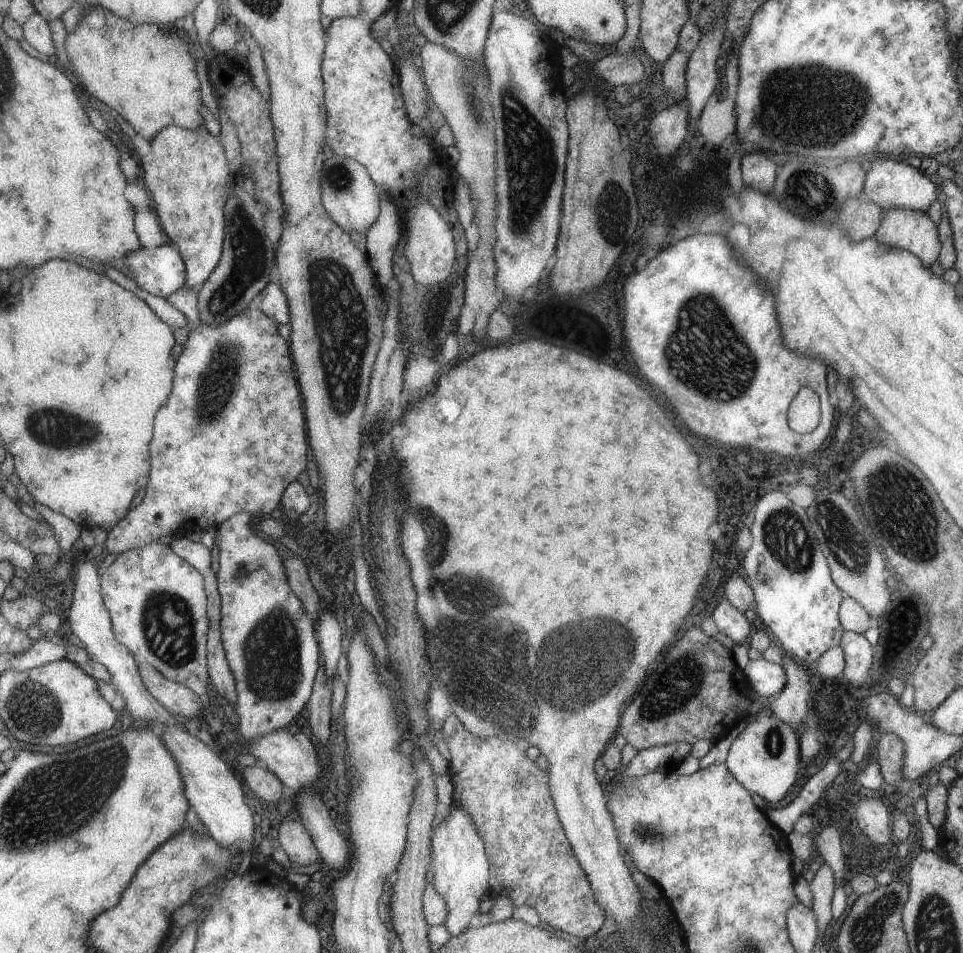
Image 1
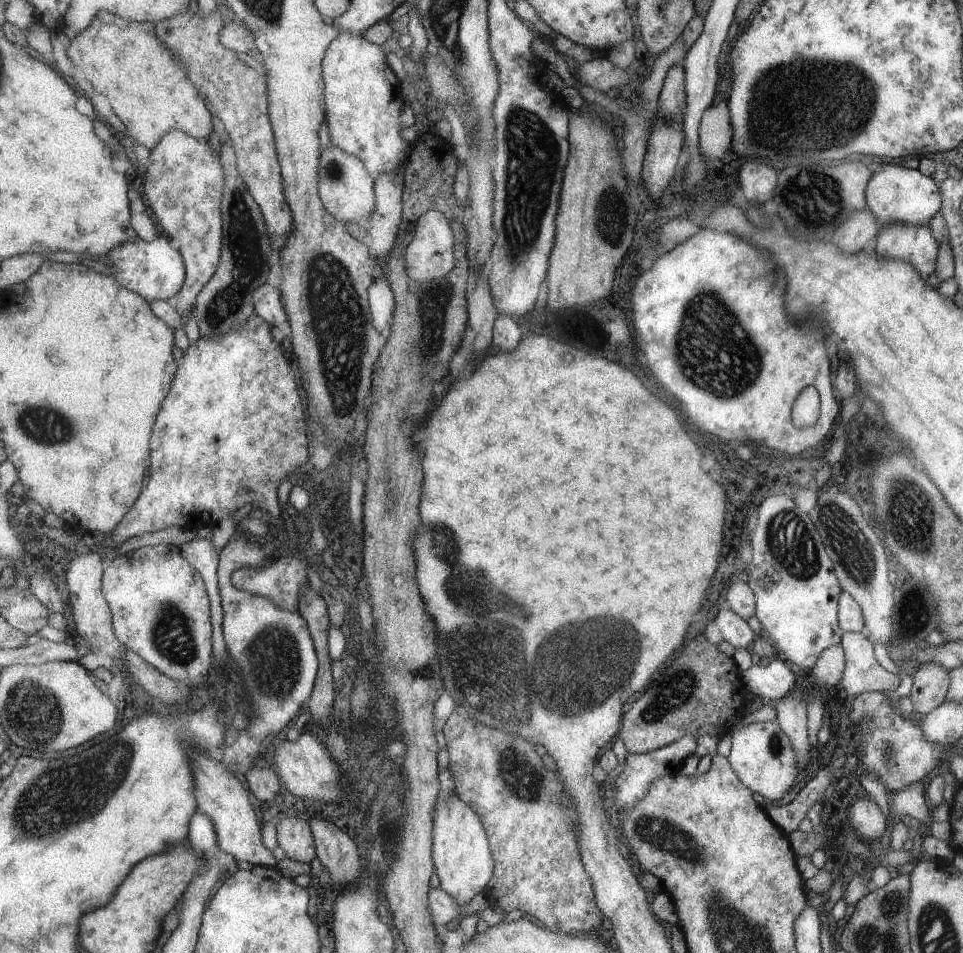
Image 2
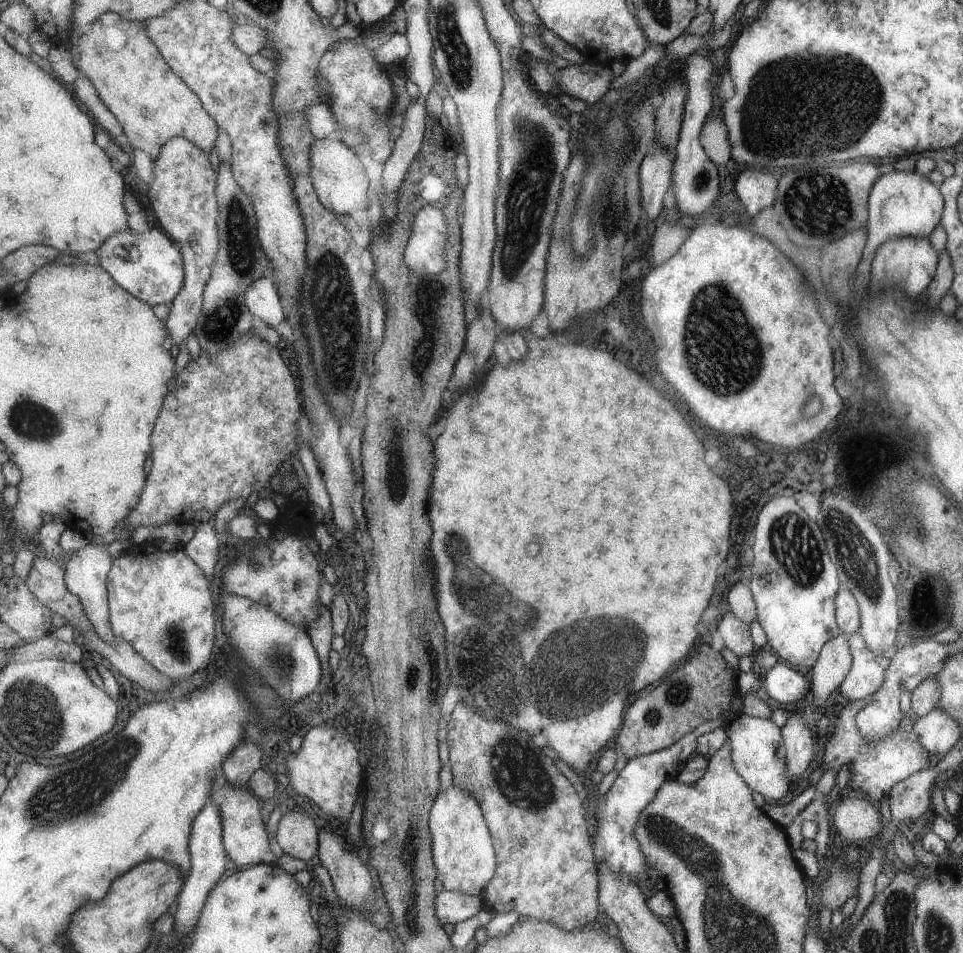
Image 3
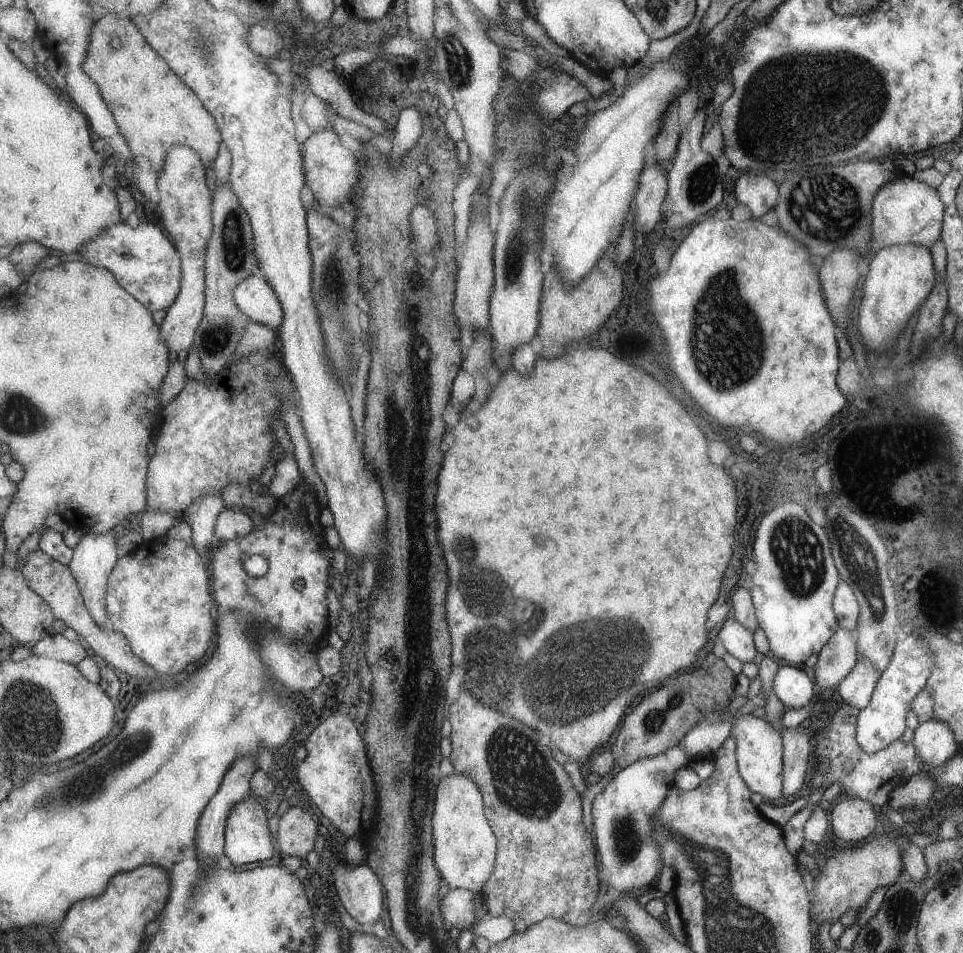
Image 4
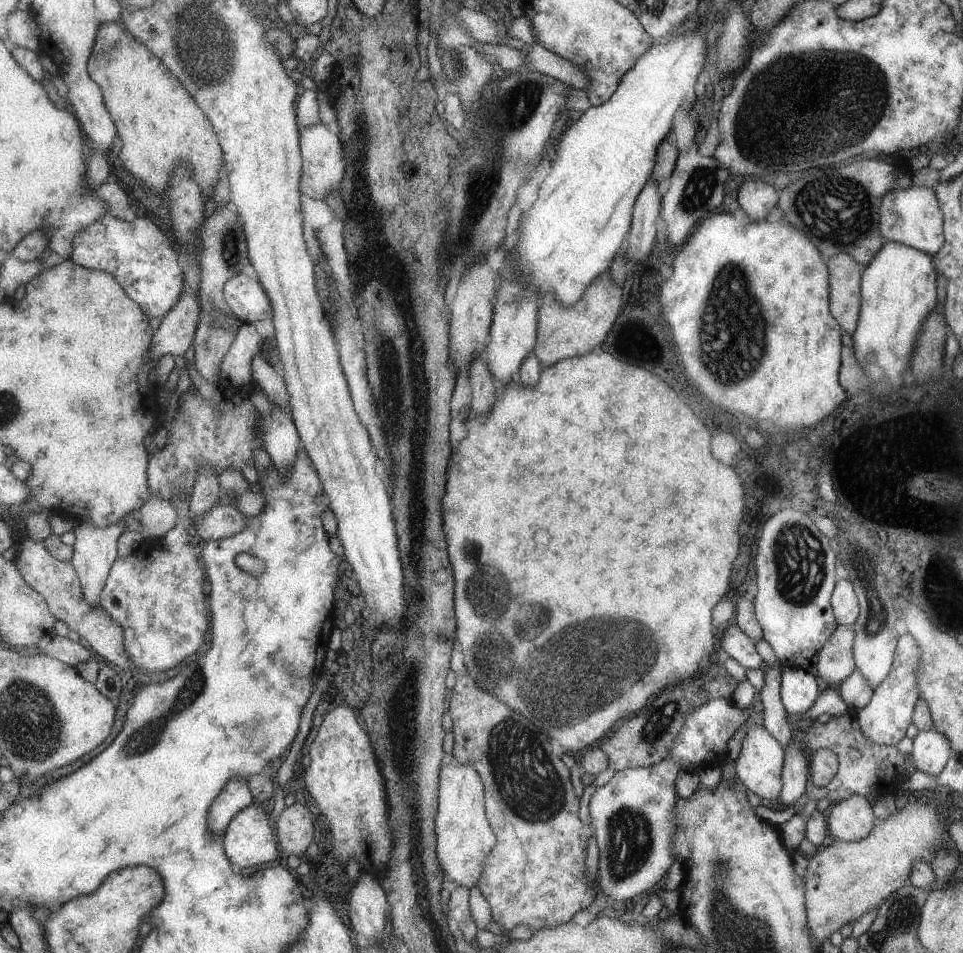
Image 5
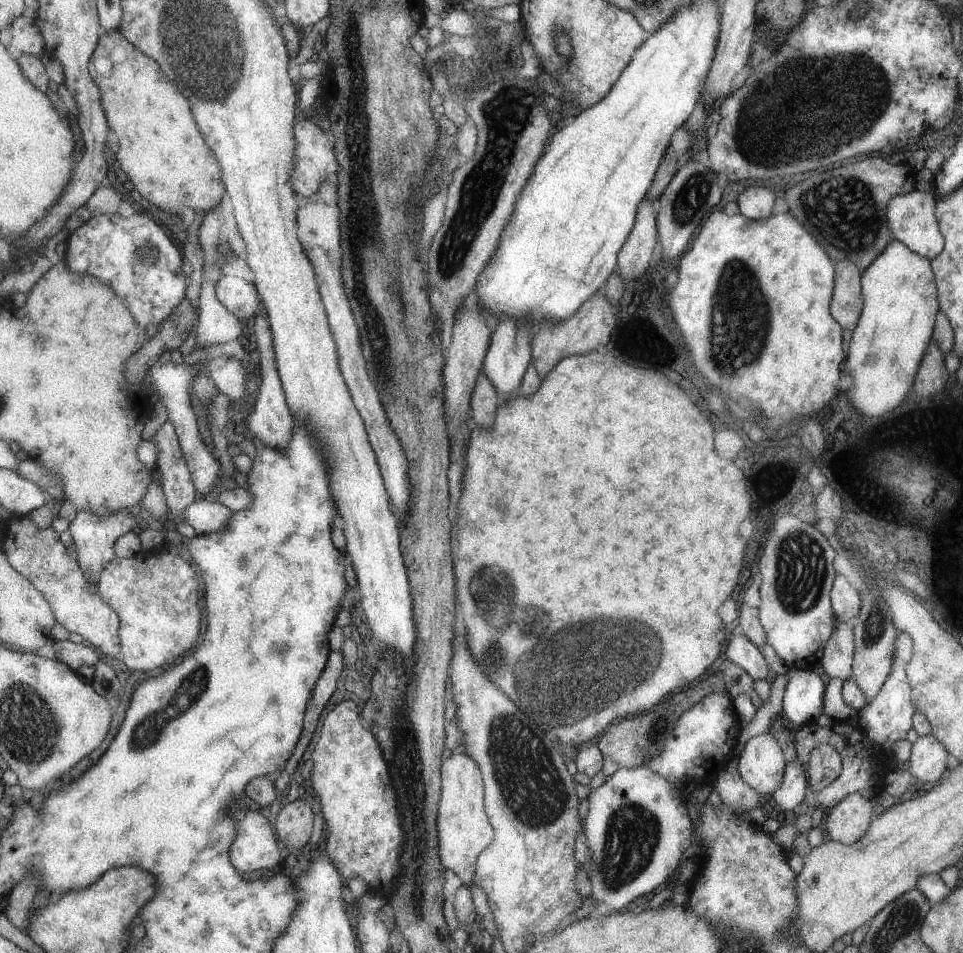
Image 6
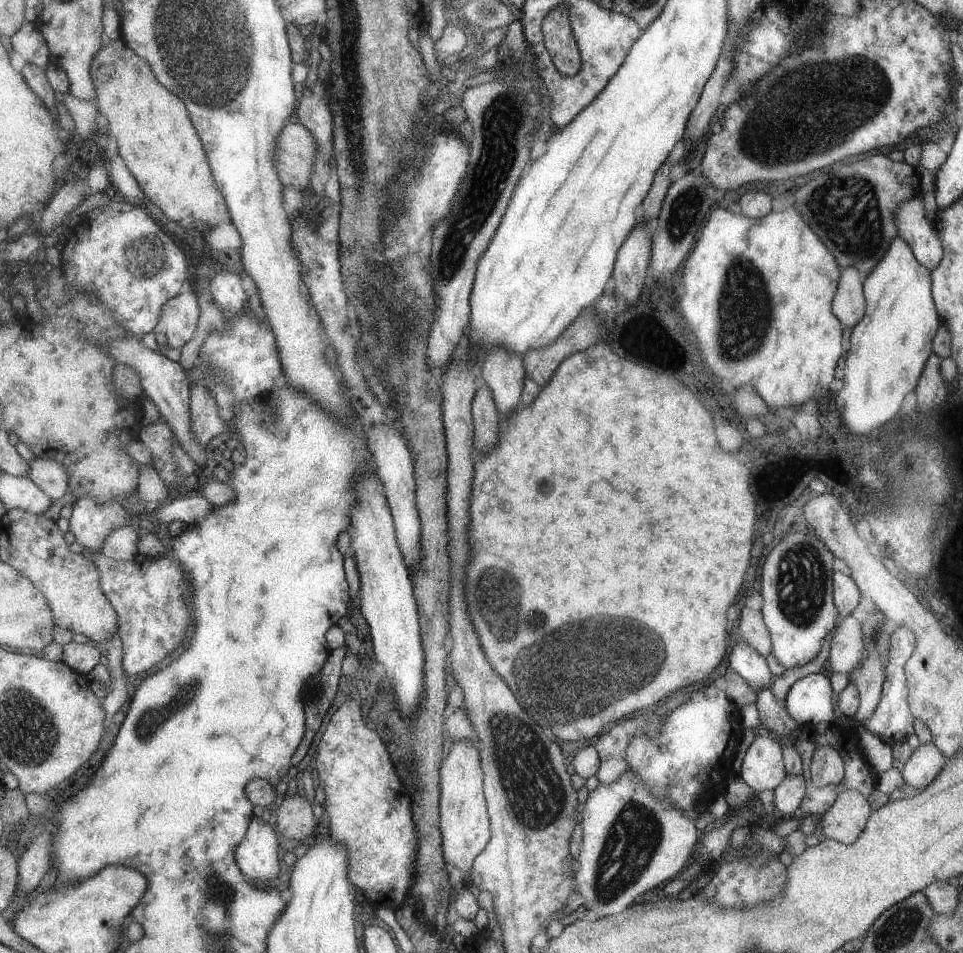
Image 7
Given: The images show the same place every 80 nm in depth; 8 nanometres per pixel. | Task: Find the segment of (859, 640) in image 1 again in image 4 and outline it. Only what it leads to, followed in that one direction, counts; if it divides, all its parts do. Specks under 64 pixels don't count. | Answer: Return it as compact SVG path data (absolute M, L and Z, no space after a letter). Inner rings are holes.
M856 654L853 668L837 684L837 692L849 706L862 709L869 702L880 674L866 656Z

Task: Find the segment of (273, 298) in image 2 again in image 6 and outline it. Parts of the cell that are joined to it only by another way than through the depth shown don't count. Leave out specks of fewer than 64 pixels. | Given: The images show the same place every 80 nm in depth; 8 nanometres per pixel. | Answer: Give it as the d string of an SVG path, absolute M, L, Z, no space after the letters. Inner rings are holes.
M223 276L216 289L221 302L242 320L255 319L265 310L256 284L250 281L237 276Z

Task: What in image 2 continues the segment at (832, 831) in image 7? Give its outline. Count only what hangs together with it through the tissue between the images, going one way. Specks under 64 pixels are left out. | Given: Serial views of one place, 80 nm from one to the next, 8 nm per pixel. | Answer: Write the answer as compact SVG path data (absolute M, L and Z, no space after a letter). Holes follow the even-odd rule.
M867 795L854 799L847 809L847 816L851 831L862 840L873 842L885 832L885 816L873 802L869 802Z

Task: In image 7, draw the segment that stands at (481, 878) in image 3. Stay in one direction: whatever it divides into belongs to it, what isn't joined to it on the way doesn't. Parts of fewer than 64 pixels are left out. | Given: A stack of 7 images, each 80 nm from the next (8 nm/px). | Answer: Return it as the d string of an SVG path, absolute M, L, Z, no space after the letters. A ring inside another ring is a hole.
M465 739L451 744L445 760L440 762L439 819L441 836L444 836L441 848L444 862L449 862L463 872L471 872L473 858L483 851L492 836L491 821L487 820L484 773L482 766L479 766L479 757L479 750L475 750L469 739Z

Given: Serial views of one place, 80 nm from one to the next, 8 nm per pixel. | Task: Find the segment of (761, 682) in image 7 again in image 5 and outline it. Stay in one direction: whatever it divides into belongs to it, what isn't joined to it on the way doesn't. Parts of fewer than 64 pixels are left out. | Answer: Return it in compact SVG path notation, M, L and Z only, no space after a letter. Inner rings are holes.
M729 622L724 626L720 648L722 648L729 657L733 657L743 668L757 668L765 664L755 651L755 642L748 636L745 636L741 629Z

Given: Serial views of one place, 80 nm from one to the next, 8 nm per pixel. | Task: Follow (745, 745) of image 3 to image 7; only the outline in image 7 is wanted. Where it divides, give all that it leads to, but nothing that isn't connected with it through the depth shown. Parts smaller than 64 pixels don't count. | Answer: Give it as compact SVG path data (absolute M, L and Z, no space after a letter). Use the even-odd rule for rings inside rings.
M757 734L746 748L738 775L755 793L779 786L785 776L779 744L769 734Z

